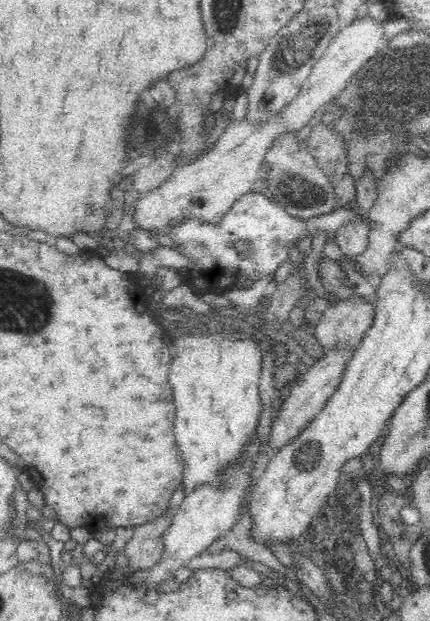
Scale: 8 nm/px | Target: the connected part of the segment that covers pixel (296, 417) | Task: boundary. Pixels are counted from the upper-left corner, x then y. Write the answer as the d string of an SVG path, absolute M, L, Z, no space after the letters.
M332 348L290 385L289 393L283 397L270 427L268 444L272 446L274 453L282 446L289 444L289 441L295 438L306 427L306 424L320 413L324 404L334 395L352 355L353 351L350 348L347 350L346 348L341 350Z

